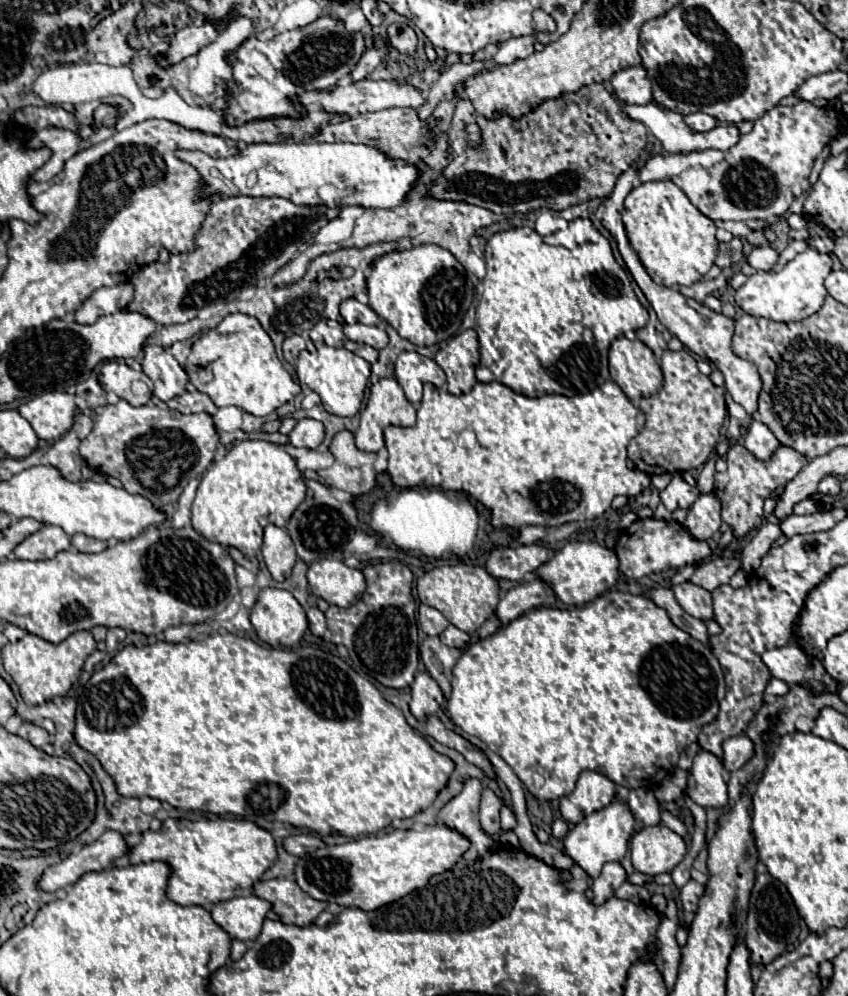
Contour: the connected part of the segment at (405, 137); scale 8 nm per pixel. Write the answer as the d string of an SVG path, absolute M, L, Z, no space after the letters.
M386 108L380 112L366 112L358 114L346 120L340 120L336 124L328 122L324 128L318 128L312 136L314 142L350 142L350 144L366 144L372 148L378 148L380 152L386 152L386 156L394 156L394 160L406 160L406 162L418 162L418 158L424 158L430 150L424 146L426 142L426 122L418 120L416 112L412 108Z

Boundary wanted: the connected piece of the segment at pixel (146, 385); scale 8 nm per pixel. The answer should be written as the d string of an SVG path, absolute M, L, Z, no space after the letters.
M108 360L102 364L98 374L100 386L106 392L114 392L118 398L132 406L142 406L152 398L152 384L144 372L132 370L122 360Z

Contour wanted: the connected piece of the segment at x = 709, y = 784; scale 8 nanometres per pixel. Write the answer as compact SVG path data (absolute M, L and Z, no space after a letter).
M704 750L696 754L688 776L688 794L704 808L724 808L728 804L726 782L722 780L722 762L714 754Z

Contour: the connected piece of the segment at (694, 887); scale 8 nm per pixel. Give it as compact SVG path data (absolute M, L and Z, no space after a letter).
M690 880L690 882L680 890L682 908L684 908L686 912L696 912L696 910L698 910L698 900L700 900L702 892L706 892L704 886L698 884L696 880Z

